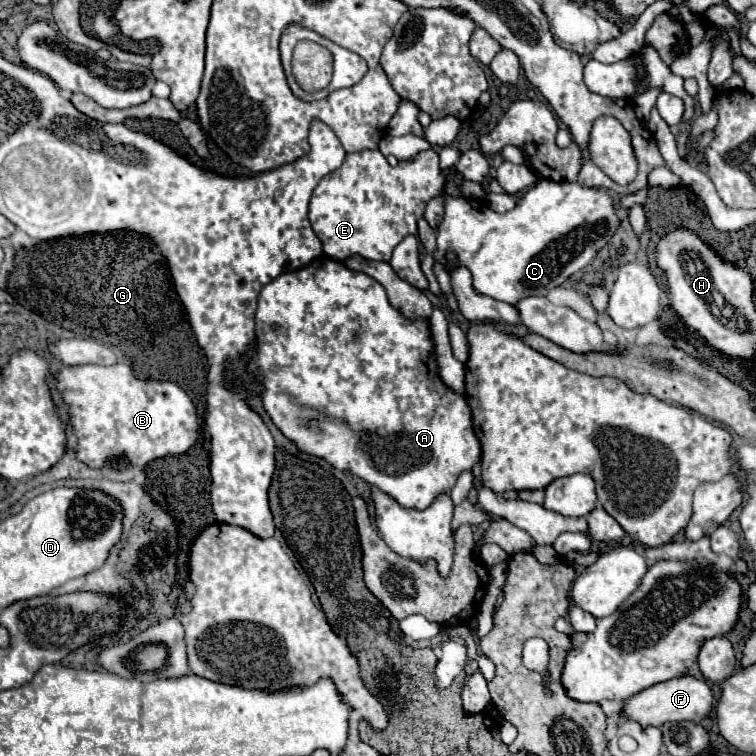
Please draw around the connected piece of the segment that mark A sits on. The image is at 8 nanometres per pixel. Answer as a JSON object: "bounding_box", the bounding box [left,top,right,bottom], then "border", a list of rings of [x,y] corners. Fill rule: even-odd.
{"bounding_box":[249,255,481,511],"border":[[[327,255],[317,257],[313,263],[309,263],[303,269],[279,275],[271,283],[267,283],[259,293],[259,303],[255,311],[255,323],[257,323],[257,357],[251,361],[249,371],[255,371],[255,367],[261,373],[261,383],[265,387],[263,391],[263,407],[271,415],[273,423],[281,429],[281,433],[291,439],[301,451],[325,459],[329,465],[337,469],[347,469],[361,479],[365,479],[369,485],[375,485],[377,489],[385,491],[387,495],[393,495],[401,507],[413,507],[417,511],[423,511],[437,499],[437,495],[449,493],[455,485],[461,471],[467,471],[475,465],[475,461],[481,457],[481,443],[473,433],[471,423],[471,409],[465,401],[465,397],[457,395],[453,389],[449,389],[441,379],[437,371],[435,351],[431,343],[429,325],[425,321],[409,321],[405,319],[395,307],[389,305],[385,289],[371,279],[365,273],[351,271],[343,263],[333,261]]]}

